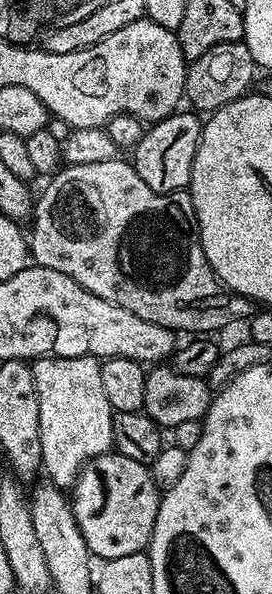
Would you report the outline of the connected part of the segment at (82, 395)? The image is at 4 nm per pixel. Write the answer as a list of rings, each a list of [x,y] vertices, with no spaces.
[[[83,354],[81,358],[37,358],[31,363],[31,368],[34,388],[38,392],[42,470],[53,486],[68,488],[91,458],[113,449],[114,411],[102,389],[102,362]]]

